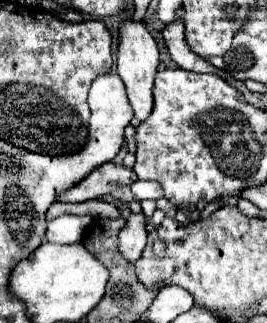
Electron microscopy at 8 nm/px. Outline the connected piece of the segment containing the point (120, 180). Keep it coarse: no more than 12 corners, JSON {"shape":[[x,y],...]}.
{"shape":[[102,164],[60,202],[86,202],[132,184],[132,168]]}

